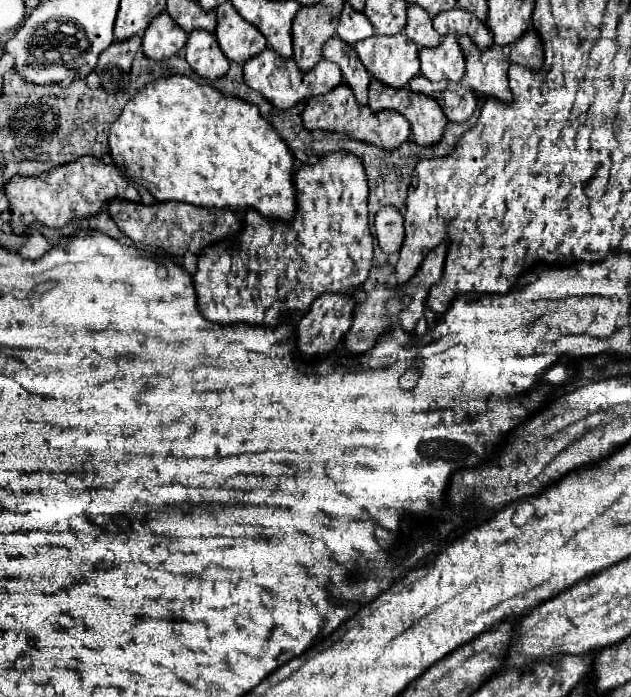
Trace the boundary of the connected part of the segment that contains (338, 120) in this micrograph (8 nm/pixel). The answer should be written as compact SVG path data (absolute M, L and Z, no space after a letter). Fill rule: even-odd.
M338 85L332 93L328 93L324 97L312 97L304 107L302 125L308 131L322 129L322 131L342 133L346 137L354 137L356 141L376 145L386 151L392 151L410 139L410 125L408 125L408 121L404 121L404 117L400 117L400 113L392 113L392 111L372 113L370 107L360 107L348 85Z

